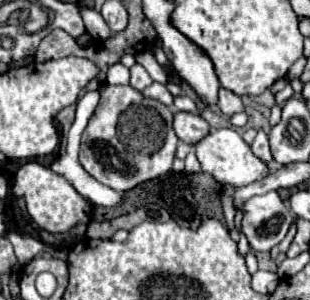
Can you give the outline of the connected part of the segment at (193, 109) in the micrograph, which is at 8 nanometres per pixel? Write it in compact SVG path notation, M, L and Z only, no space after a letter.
M175 97L175 107L179 111L187 111L187 113L199 113L197 103L191 97Z

